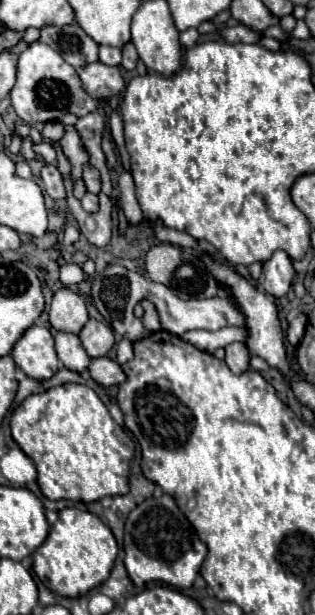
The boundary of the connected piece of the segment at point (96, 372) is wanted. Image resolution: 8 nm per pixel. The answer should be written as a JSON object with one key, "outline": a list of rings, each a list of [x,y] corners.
{"outline":[[[102,357],[102,359],[92,359],[90,367],[88,367],[92,379],[104,387],[110,385],[120,385],[126,381],[126,373],[122,371],[122,367],[112,361],[110,357]]]}

